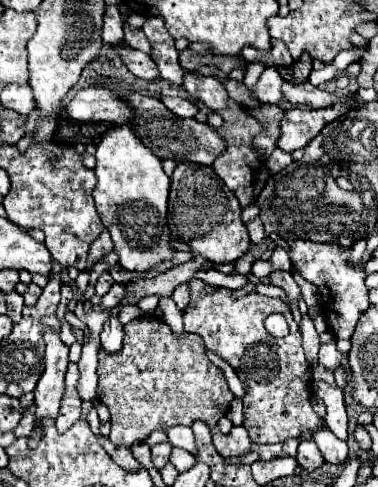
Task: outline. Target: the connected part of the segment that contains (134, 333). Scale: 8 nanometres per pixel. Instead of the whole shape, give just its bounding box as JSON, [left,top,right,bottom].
[97,315,253,457]

